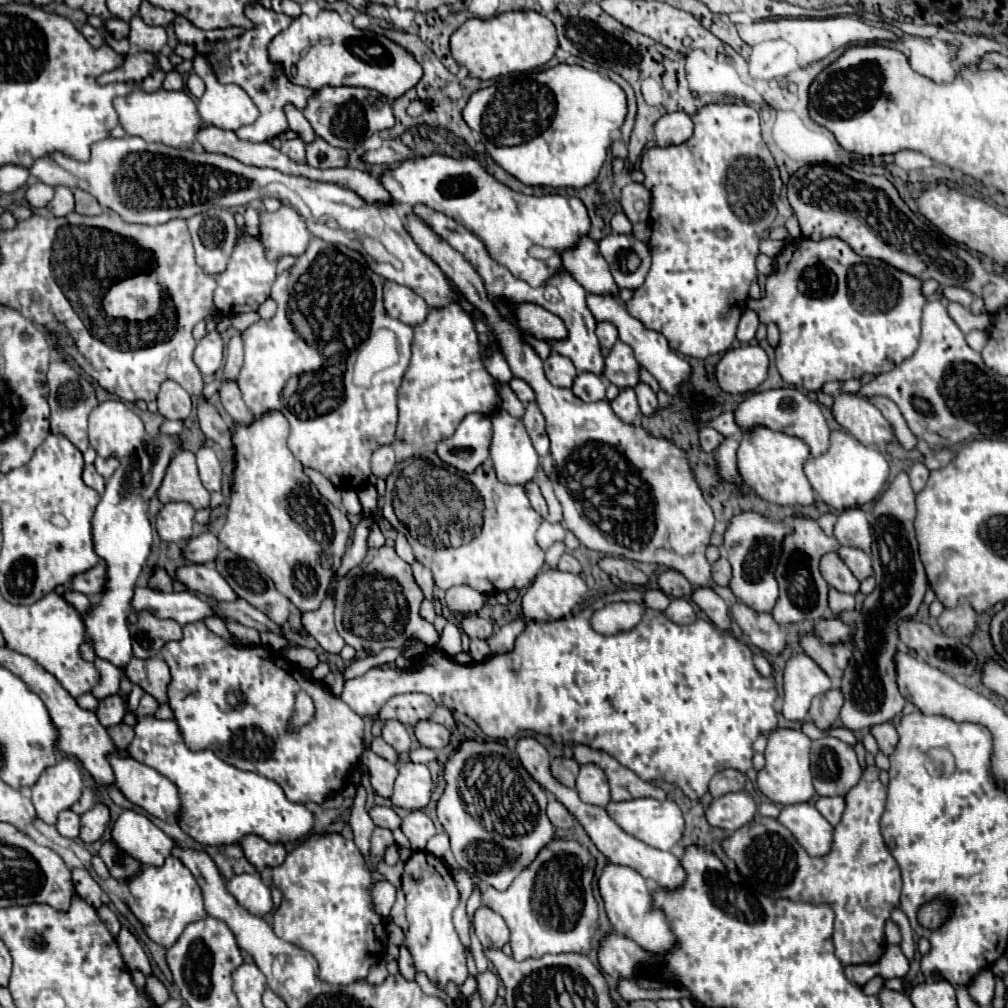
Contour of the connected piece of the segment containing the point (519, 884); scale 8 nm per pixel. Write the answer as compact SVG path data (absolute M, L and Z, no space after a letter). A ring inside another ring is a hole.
M554 839L506 891L482 887L482 905L502 915L510 929L516 961L546 953L590 953L590 939L598 927L598 905L592 895L594 867L594 857L578 841Z

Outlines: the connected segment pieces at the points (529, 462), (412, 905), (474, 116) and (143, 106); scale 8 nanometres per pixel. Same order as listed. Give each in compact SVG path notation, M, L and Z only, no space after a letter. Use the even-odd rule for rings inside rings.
M504 409L496 411L490 419L492 419L492 429L494 429L494 437L492 437L492 445L490 445L490 457L494 461L494 469L496 469L498 479L502 483L510 483L510 485L526 485L528 481L532 481L536 477L540 457L538 457L536 449L532 447L532 441L528 437L522 421L512 417Z
M416 851L404 863L402 891L406 895L406 919L408 919L404 945L408 947L414 959L416 971L426 973L430 981L442 987L448 983L456 983L460 987L468 979L468 969L466 969L466 949L460 943L458 931L452 925L452 913L460 903L460 891L454 883L452 873L438 857L426 851Z
M556 65L544 71L514 73L498 77L490 87L470 95L462 117L466 125L478 133L486 153L510 175L524 185L544 187L586 187L592 183L606 159L610 131L620 129L626 117L626 95L608 77L584 69L580 65Z
M134 89L126 97L116 97L114 107L120 119L120 125L128 135L142 137L148 143L164 143L170 147L186 147L194 141L198 127L204 125L198 115L196 103L184 91L166 91L158 89L156 93L146 93L142 89Z

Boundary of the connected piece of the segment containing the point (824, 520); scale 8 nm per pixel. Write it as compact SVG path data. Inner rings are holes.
M825 513L819 518L818 523L826 535L833 536L836 521L837 516L832 513Z

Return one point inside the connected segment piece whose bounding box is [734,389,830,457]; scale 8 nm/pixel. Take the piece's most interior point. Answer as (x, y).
(787, 410)

